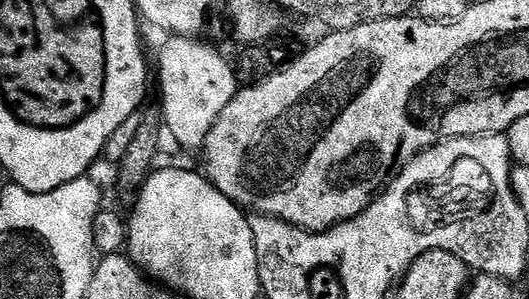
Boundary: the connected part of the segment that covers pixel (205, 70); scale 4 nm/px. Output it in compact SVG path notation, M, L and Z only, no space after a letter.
M173 35L167 38L160 55L160 87L165 130L186 149L201 150L208 133L214 128L217 112L226 108L240 90L237 70L212 47L193 36Z

